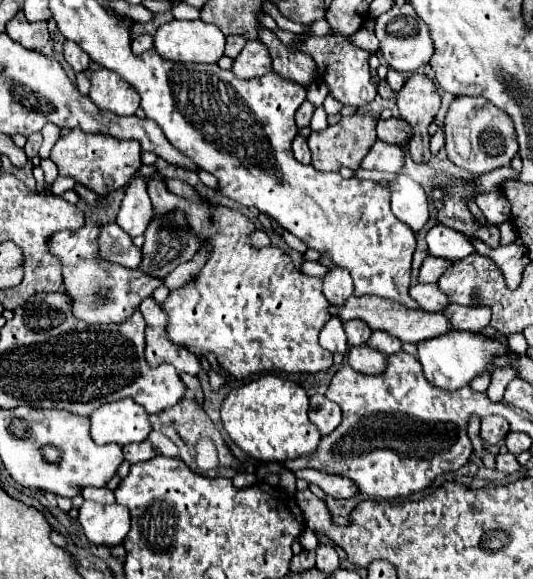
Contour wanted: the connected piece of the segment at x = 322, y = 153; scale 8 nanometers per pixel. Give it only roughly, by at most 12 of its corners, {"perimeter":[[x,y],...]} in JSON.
{"perimeter":[[343,117],[309,135],[317,171],[359,169],[375,143],[375,117]]}

